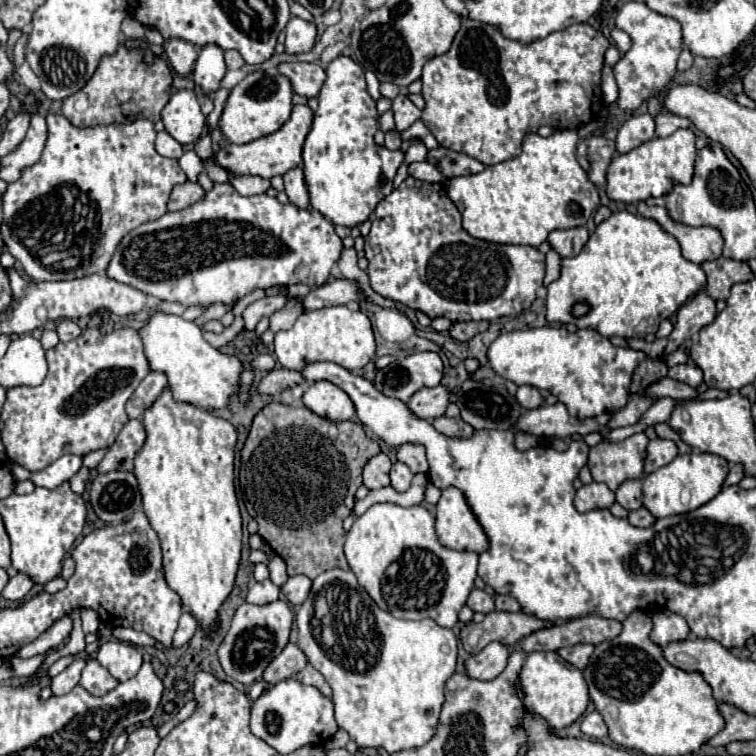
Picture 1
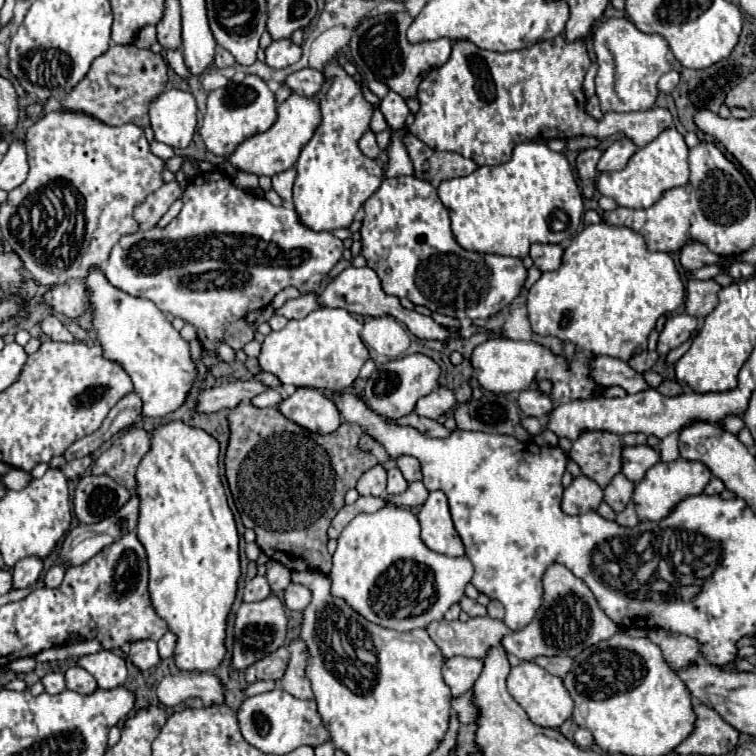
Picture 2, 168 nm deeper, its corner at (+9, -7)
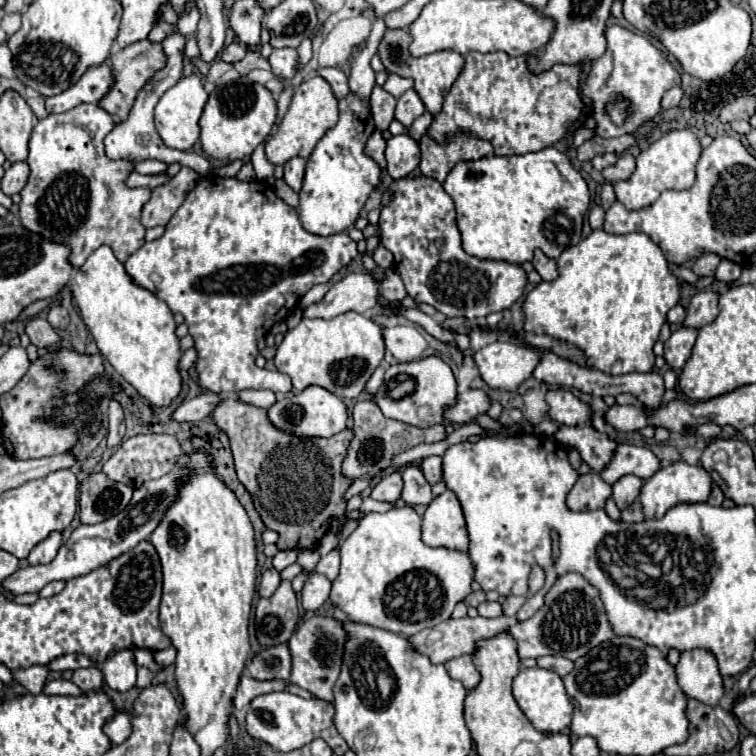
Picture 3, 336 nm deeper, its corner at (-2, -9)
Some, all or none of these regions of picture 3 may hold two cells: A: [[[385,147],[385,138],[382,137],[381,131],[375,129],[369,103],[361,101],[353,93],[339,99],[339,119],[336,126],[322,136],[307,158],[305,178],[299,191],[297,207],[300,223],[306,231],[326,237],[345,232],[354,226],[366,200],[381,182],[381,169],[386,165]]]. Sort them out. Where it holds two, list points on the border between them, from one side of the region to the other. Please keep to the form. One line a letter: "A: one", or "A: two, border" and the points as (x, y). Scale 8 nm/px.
A: two, border (375, 129), (364, 142), (363, 151), (380, 169)

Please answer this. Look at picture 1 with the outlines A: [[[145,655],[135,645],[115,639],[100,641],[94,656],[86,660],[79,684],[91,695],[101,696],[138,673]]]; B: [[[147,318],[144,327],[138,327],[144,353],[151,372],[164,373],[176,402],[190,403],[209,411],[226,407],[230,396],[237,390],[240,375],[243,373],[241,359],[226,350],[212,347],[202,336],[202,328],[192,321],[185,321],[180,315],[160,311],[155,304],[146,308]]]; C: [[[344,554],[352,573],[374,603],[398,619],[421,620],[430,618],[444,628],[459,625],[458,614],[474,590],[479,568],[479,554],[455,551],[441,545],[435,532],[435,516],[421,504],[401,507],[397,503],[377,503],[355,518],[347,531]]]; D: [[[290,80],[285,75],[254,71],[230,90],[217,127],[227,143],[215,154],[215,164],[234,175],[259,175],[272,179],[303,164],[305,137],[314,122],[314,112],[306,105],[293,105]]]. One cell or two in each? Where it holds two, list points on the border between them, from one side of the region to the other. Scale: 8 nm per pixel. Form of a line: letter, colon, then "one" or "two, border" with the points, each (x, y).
A: two, border (93, 657), (106, 669), (118, 681)
B: one
C: one
D: two, border (293, 105), (287, 120), (276, 130), (241, 144), (227, 142)

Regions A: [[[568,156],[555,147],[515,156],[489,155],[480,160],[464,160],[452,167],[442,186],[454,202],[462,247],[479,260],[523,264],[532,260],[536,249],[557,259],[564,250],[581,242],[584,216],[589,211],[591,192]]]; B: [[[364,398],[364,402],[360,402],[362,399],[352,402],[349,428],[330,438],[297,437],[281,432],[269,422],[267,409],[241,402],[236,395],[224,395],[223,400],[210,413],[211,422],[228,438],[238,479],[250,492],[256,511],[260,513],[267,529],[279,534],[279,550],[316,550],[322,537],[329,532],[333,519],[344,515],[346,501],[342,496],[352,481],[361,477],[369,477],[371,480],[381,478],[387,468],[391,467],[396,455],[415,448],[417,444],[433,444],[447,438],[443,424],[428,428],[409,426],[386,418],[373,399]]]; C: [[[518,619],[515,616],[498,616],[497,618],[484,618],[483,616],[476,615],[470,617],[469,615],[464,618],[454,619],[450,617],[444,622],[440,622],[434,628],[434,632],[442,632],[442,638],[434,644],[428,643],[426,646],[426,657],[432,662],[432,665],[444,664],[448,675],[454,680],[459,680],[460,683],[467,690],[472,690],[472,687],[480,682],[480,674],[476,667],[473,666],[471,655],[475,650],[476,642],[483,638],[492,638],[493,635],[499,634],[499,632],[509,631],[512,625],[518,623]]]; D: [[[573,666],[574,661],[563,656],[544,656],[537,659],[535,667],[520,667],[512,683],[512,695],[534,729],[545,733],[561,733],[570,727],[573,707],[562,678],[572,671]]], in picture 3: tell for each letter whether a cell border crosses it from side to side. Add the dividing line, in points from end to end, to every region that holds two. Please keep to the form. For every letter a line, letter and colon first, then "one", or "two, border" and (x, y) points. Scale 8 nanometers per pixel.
A: one
B: two, border (349, 427), (352, 434), (340, 462), (340, 471), (351, 481)
C: two, border (470, 655), (457, 655), (443, 663)
D: two, border (537, 666), (555, 671), (562, 677)

